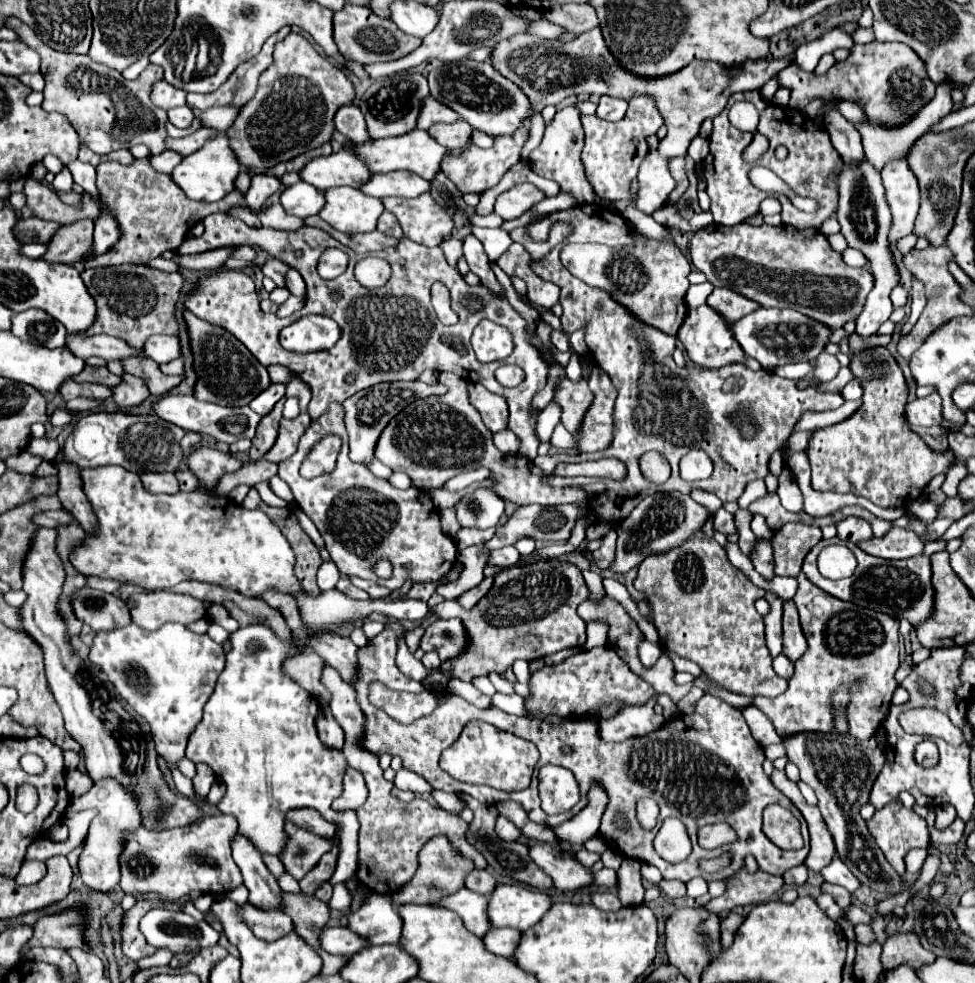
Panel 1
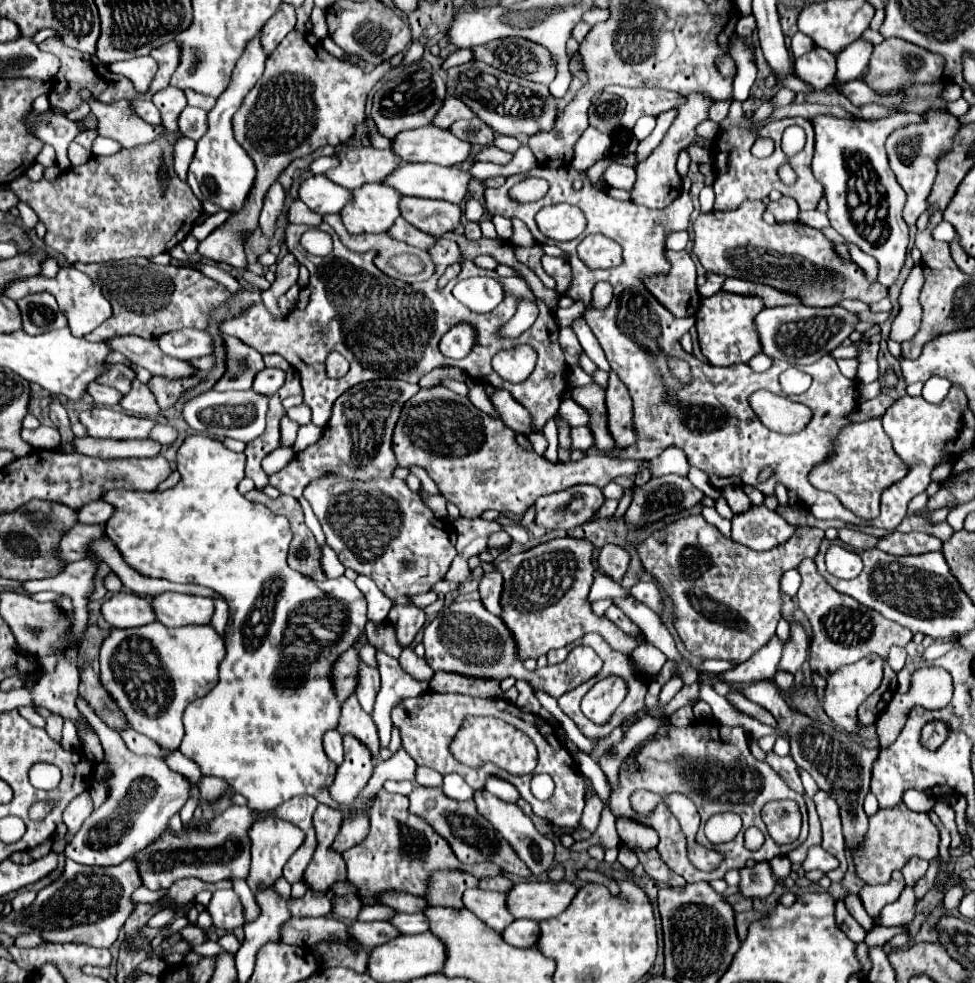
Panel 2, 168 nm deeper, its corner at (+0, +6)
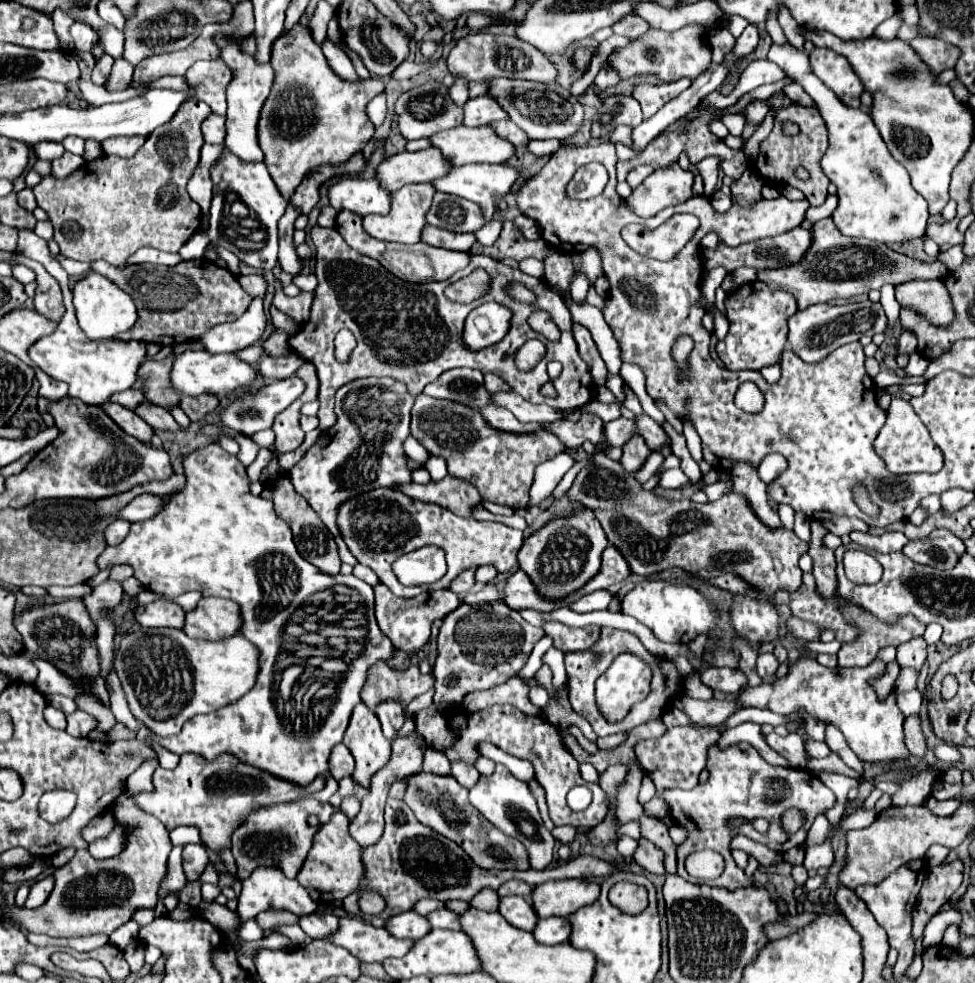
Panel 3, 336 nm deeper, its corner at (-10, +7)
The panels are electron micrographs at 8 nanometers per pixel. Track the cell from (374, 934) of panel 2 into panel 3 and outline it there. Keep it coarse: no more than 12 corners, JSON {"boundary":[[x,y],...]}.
{"boundary":[[415,912],[389,918],[385,930],[395,938],[419,940],[431,930]]}

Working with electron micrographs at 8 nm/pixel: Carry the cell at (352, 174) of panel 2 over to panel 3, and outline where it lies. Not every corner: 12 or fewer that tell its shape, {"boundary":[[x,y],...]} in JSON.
{"boundary":[[437,148],[385,156],[375,174],[385,190],[445,176]]}

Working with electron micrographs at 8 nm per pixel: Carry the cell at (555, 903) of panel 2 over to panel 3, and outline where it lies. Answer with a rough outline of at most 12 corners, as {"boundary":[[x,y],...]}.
{"boundary":[[551,880],[533,888],[539,918],[595,902],[599,884]]}

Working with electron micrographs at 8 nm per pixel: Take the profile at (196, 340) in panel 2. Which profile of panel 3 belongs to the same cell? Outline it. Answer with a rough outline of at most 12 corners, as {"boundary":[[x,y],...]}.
{"boundary":[[253,298],[239,320],[197,342],[209,354],[239,352],[261,338],[267,318]]}

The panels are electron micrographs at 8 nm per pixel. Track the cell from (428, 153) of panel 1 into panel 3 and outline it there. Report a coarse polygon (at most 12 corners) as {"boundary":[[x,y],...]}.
{"boundary":[[489,126],[429,140],[453,166],[501,164],[515,146]]}

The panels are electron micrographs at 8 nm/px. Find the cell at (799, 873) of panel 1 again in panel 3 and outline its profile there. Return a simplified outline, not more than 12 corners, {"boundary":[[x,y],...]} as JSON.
{"boundary":[[803,846],[792,848],[783,854],[785,861],[802,865],[805,856]]}

